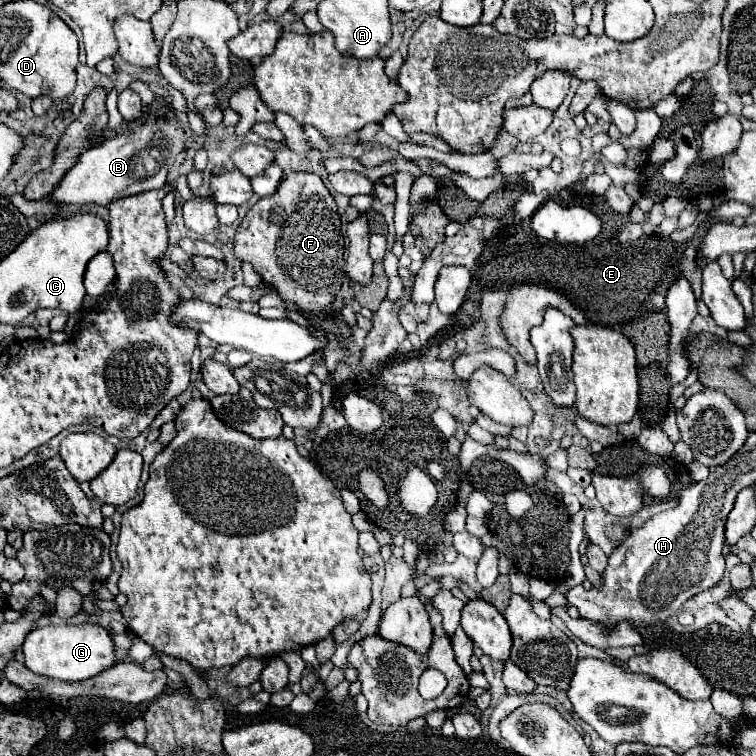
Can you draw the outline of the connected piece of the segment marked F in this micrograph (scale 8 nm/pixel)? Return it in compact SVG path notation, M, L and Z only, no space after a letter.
M292 172L280 182L274 196L256 202L236 228L234 256L250 262L278 296L300 312L326 316L340 294L344 272L344 236L336 202L316 174Z

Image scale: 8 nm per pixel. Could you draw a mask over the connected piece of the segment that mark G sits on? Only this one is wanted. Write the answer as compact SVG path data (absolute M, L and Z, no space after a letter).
M60 624L60 626L38 626L34 628L24 644L26 668L38 676L60 680L60 682L82 682L98 676L102 670L114 664L114 646L106 628L98 624Z

